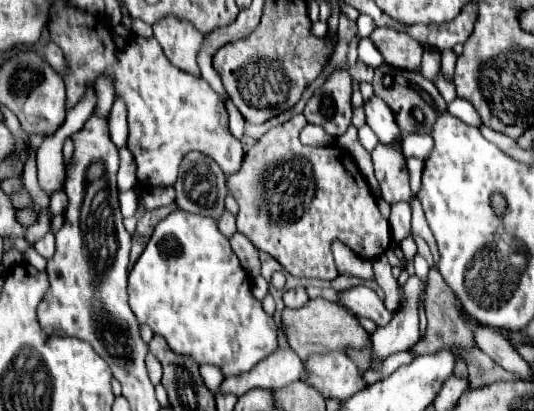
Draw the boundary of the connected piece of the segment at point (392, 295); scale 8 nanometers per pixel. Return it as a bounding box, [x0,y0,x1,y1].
[372,256,400,312]

